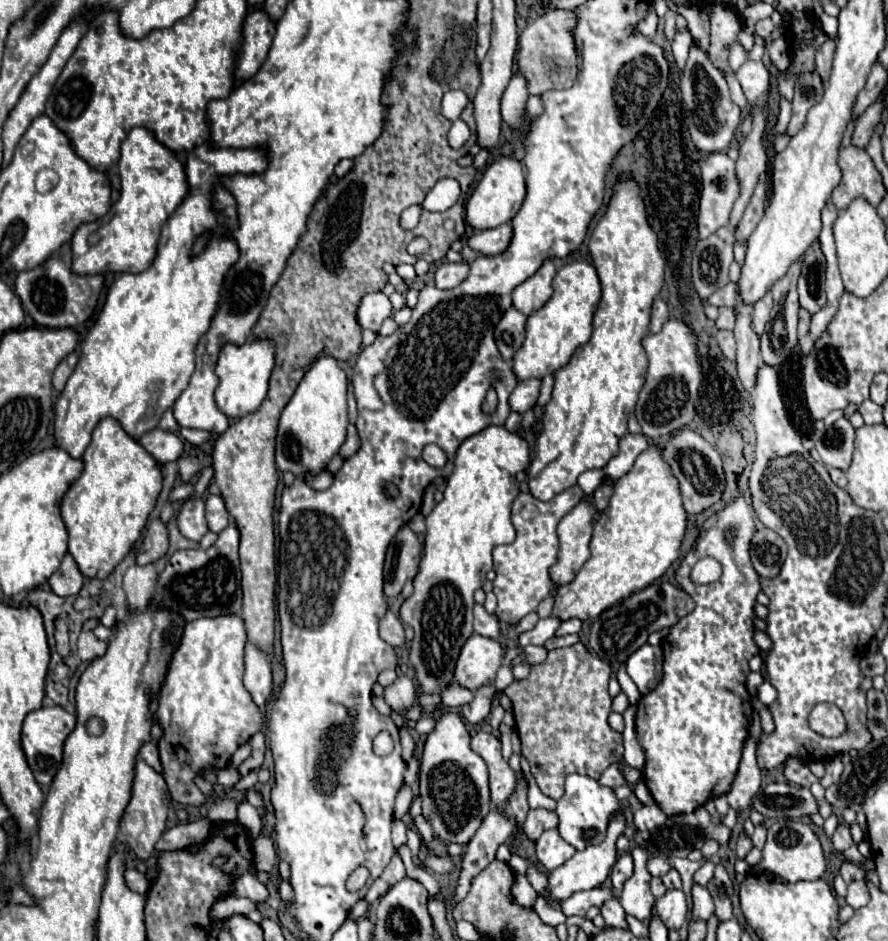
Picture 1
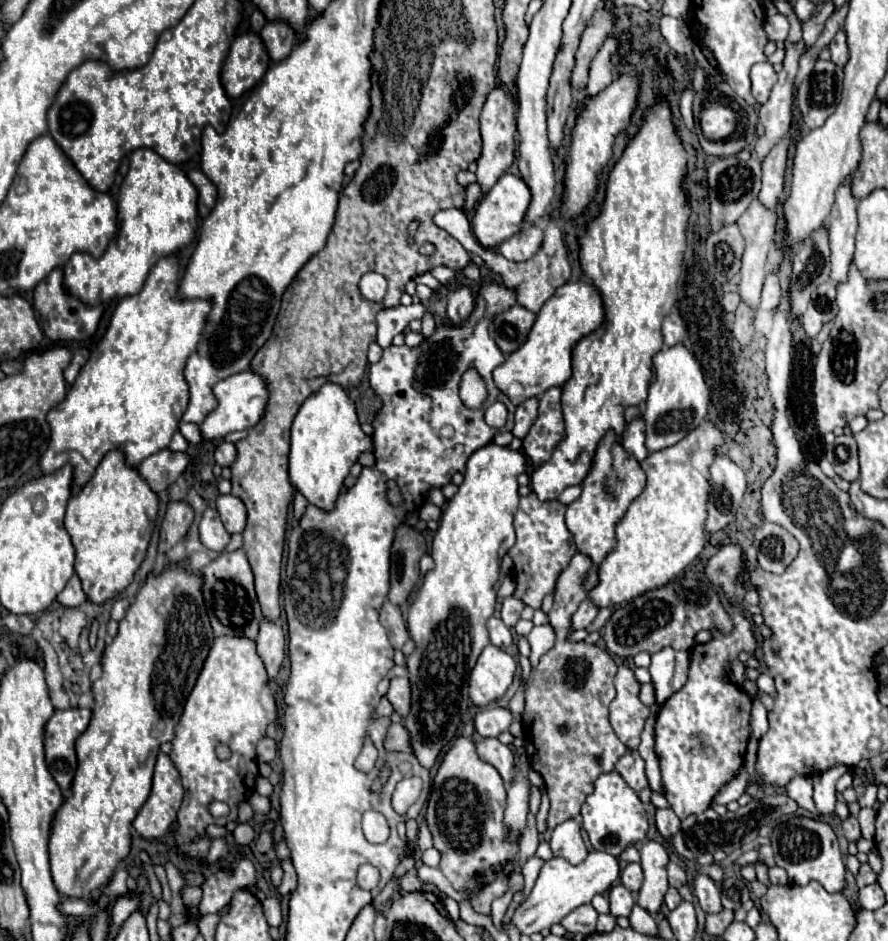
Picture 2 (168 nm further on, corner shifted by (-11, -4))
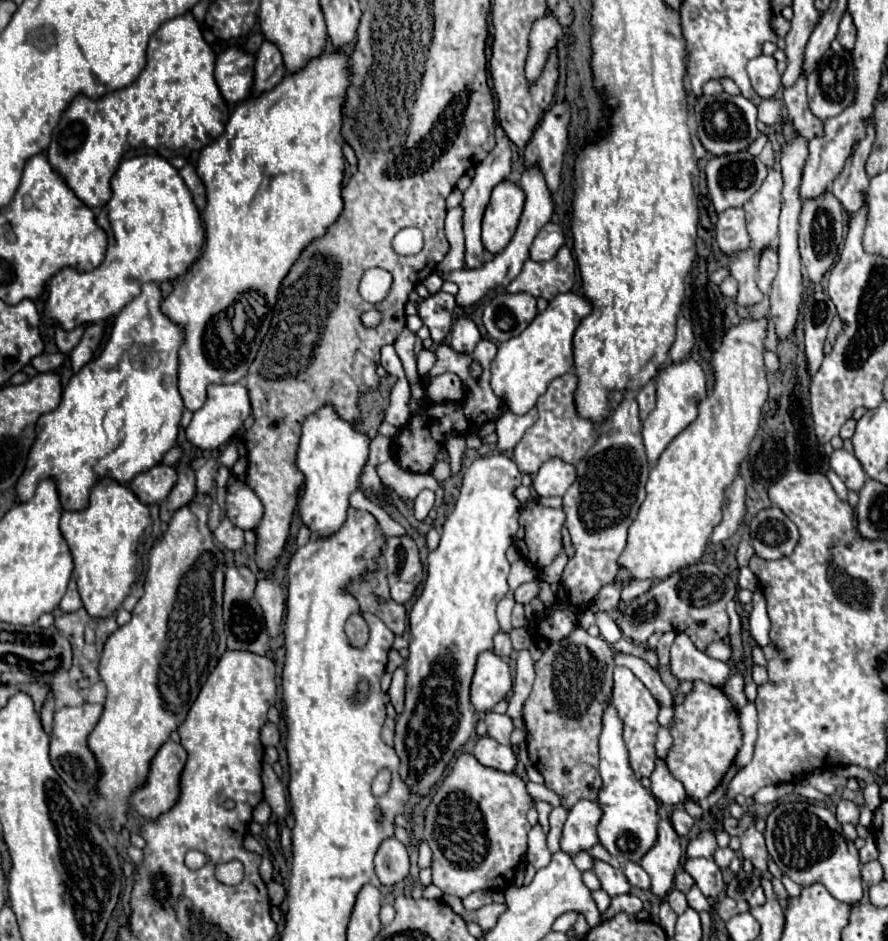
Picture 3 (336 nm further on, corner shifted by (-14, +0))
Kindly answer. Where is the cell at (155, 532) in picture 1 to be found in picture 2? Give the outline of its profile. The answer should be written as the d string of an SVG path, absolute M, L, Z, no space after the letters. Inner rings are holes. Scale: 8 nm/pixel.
M170 502L162 522L166 544L174 546L176 542L180 542L186 536L192 520L194 520L194 512L186 502Z

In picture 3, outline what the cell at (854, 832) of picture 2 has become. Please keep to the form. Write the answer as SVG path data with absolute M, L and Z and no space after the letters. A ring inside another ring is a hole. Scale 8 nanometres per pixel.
M841 800L837 804L837 812L835 812L837 820L841 824L845 822L851 822L851 824L857 824L859 822L859 806L855 802L849 802L849 800Z

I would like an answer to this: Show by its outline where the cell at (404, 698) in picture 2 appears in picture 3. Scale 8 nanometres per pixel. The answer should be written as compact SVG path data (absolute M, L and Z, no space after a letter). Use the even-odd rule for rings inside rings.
M397 668L393 672L393 682L389 688L389 696L391 696L391 704L397 710L397 714L403 712L403 700L405 700L405 670Z

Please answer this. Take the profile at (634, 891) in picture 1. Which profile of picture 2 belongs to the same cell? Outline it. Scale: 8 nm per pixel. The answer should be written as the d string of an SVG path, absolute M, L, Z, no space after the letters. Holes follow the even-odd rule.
M648 840L640 846L640 858L644 870L644 884L638 892L636 904L648 910L650 914L656 914L664 904L664 894L668 890L668 880L666 880L668 852L662 844Z

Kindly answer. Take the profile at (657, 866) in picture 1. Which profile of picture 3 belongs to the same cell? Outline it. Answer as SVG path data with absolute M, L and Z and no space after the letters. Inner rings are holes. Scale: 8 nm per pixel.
M681 870L677 876L675 876L675 888L683 894L687 894L691 890L691 886L695 884L695 880L691 878L691 874L687 874L685 870Z

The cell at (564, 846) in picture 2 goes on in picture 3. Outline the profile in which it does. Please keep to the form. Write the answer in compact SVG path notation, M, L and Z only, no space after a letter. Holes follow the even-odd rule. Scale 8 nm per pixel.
M579 800L571 810L563 828L561 848L567 854L577 854L581 850L591 850L599 844L597 824L603 816L597 800Z

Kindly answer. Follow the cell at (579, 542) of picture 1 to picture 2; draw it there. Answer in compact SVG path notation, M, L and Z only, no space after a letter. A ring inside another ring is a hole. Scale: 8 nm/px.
M578 552L558 576L554 606L548 614L550 624L556 630L556 644L540 658L526 688L526 710L522 716L526 752L530 766L544 778L550 798L546 830L538 836L540 842L548 842L552 830L560 822L576 818L584 798L594 790L596 778L604 772L614 772L616 762L628 754L628 746L618 740L608 720L608 706L616 696L612 684L616 664L612 656L594 644L570 644L566 640L570 632L570 616L580 606L580 600L586 600L588 596L584 580L590 570L590 556Z

